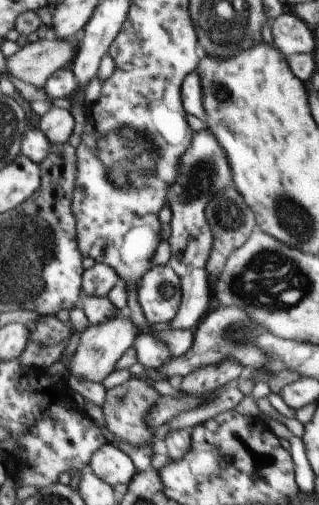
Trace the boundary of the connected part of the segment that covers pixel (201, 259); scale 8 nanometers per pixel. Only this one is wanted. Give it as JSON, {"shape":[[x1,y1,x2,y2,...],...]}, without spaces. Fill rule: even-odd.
{"shape":[[207,128,193,132,189,148,181,155,175,182,168,188,166,194,167,206,172,212,171,236,167,240,171,249,168,265,180,278,182,290,180,309,172,320,173,329,194,330,212,309,213,296,209,289,209,272,206,264,214,245,214,236,207,222,205,209,209,201,231,184,233,177,229,159,225,156,217,137,214,137]]}

